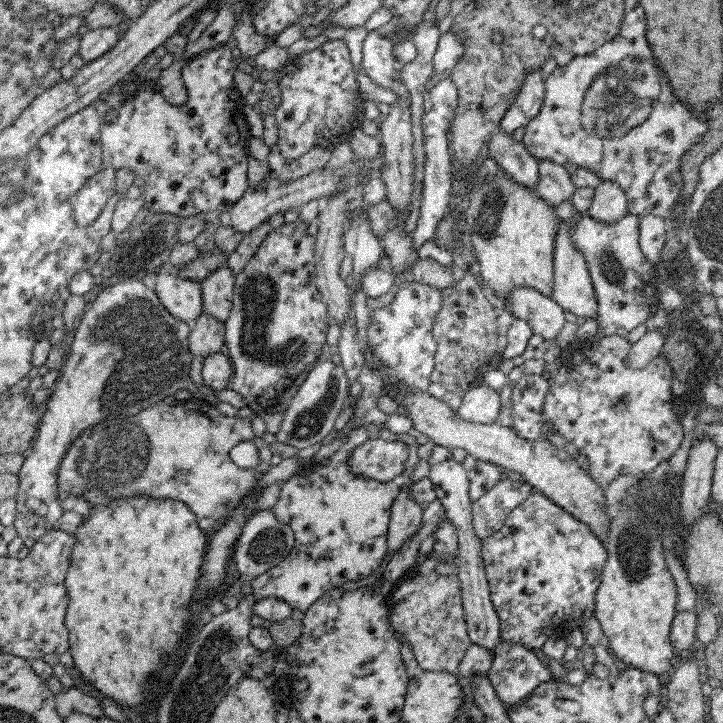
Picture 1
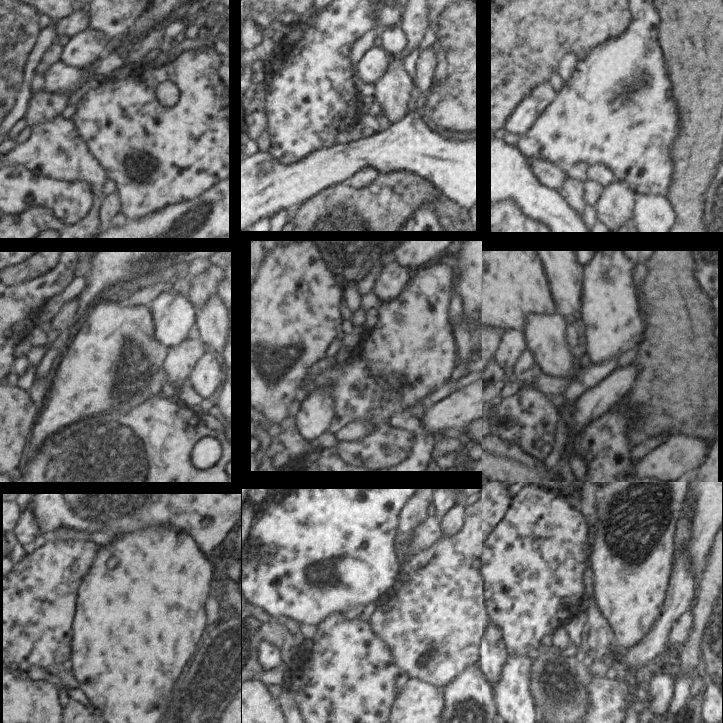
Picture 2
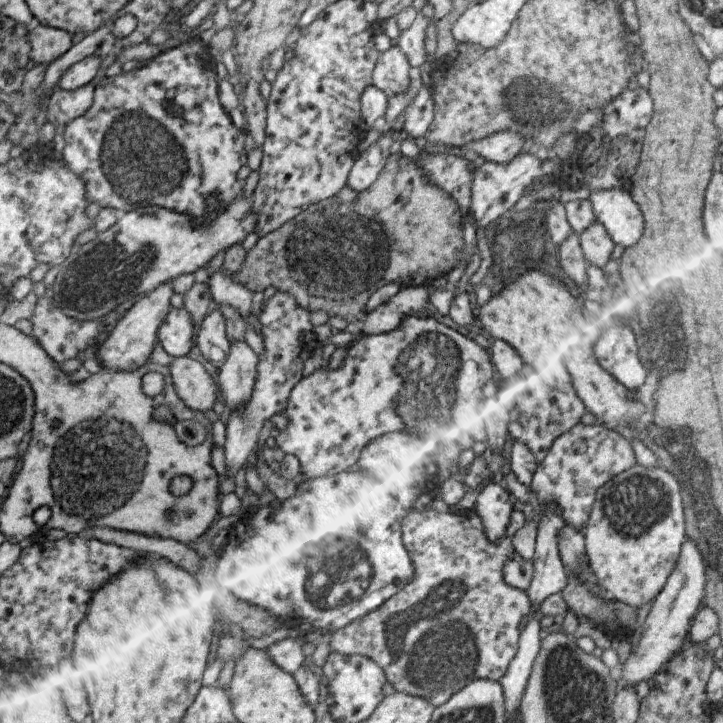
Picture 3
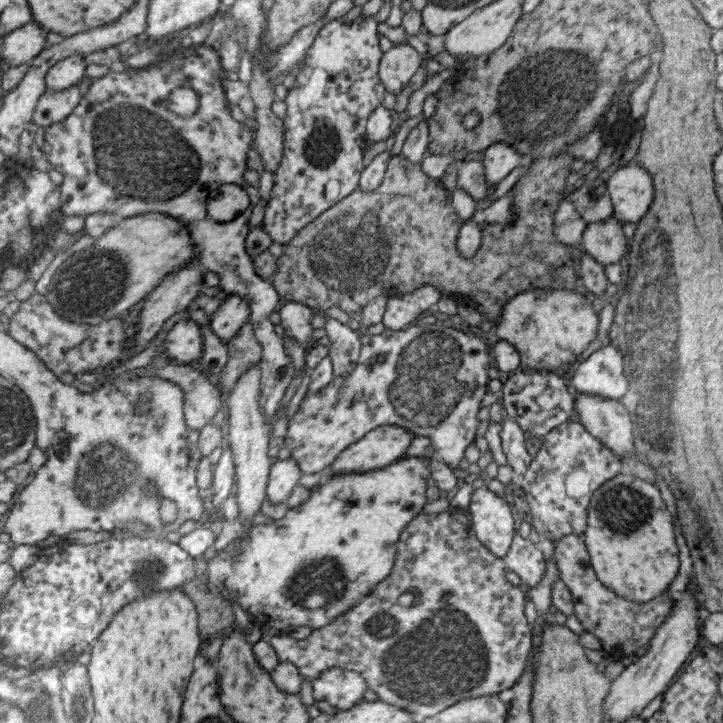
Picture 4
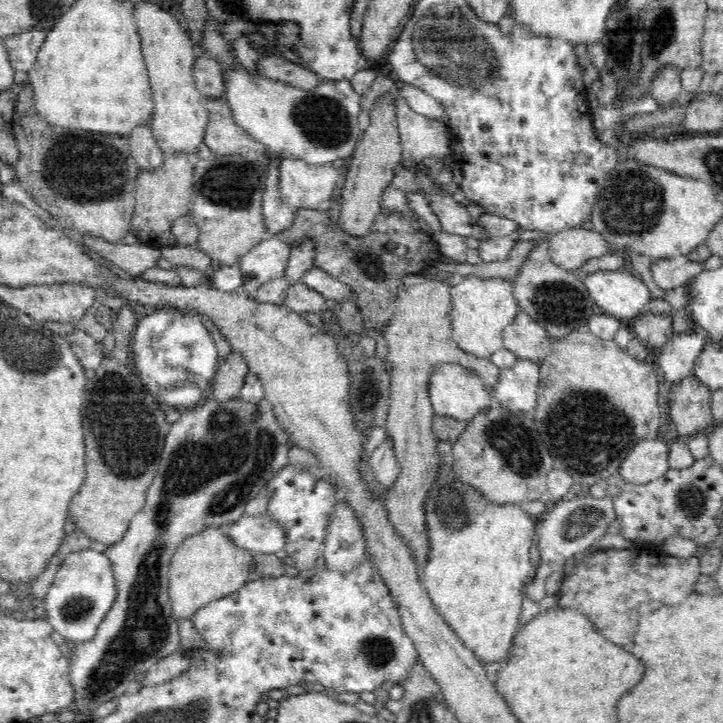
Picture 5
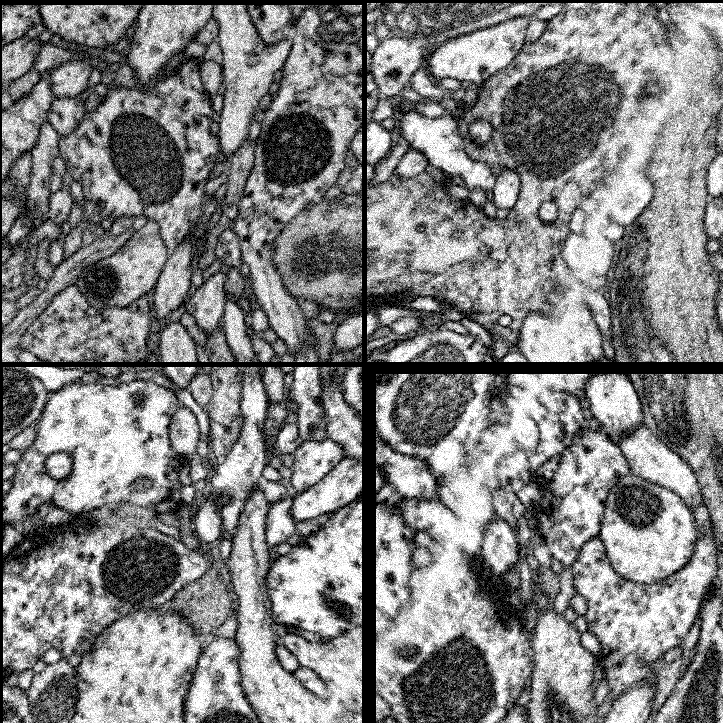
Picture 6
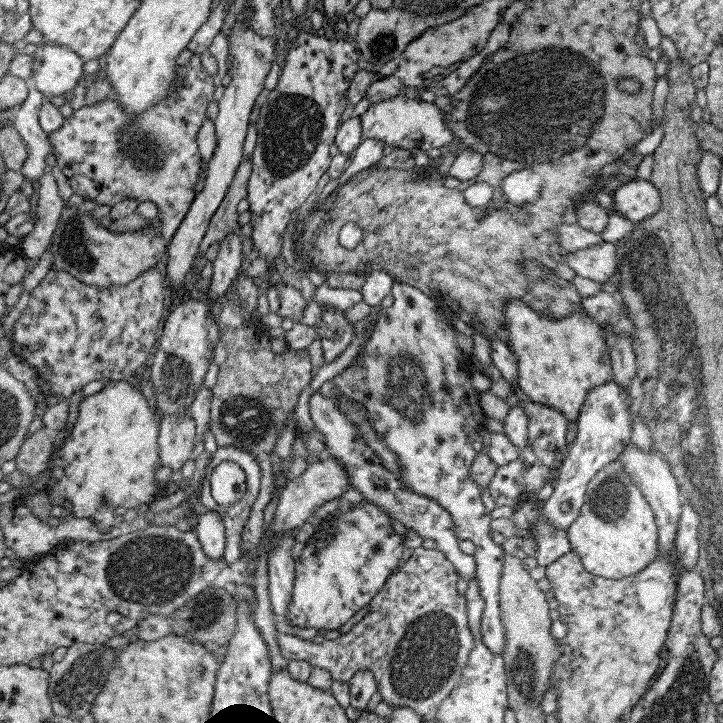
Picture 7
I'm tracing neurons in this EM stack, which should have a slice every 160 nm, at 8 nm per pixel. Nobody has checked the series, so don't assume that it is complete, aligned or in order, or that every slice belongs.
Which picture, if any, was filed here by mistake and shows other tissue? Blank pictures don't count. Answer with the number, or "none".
5

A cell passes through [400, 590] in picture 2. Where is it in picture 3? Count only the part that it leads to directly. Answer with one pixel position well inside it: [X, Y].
[456, 621]

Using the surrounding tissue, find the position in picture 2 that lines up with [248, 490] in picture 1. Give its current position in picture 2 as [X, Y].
[249, 497]

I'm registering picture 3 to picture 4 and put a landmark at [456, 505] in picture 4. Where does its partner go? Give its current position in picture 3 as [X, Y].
[457, 512]

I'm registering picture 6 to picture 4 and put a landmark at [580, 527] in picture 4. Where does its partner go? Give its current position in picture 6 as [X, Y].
[601, 530]

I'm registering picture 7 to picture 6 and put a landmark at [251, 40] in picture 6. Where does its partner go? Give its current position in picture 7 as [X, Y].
[253, 26]

